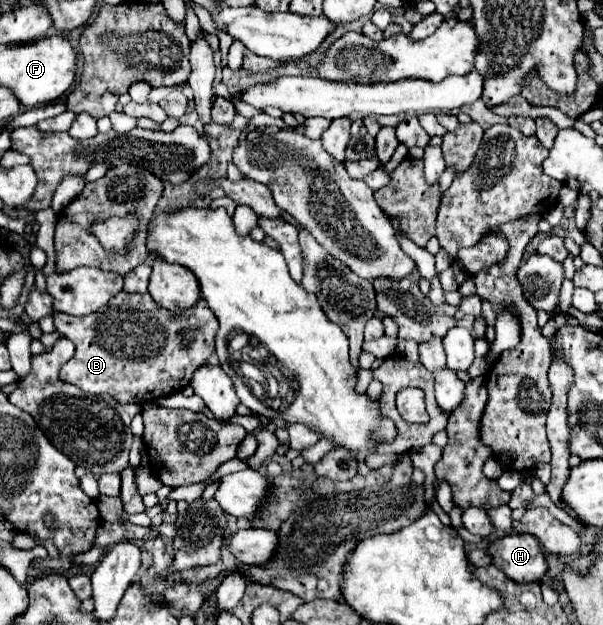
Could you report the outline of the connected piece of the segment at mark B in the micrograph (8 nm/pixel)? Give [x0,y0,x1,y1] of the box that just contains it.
[53,293,217,403]

